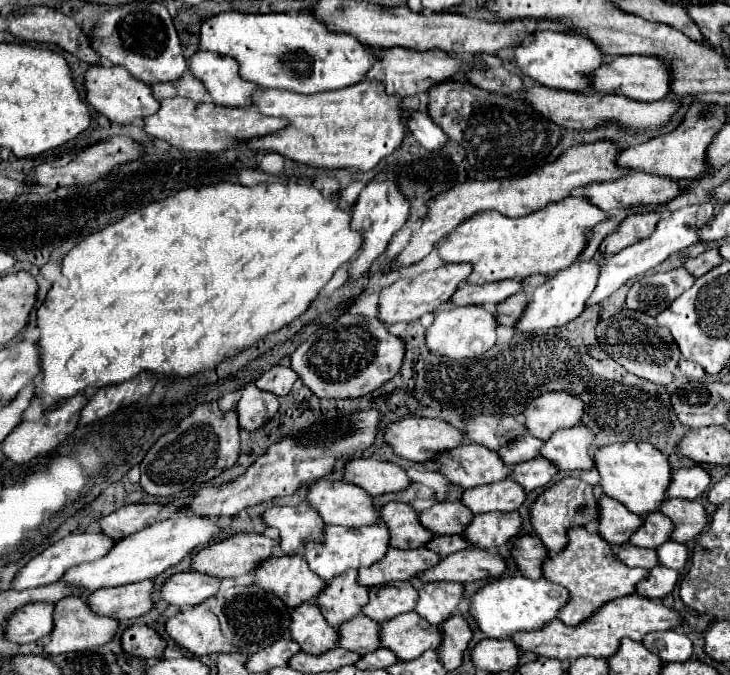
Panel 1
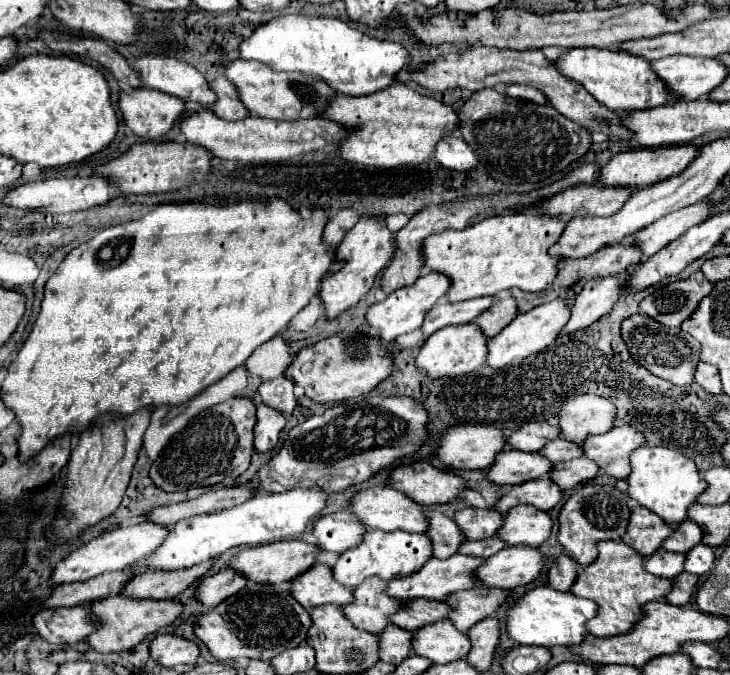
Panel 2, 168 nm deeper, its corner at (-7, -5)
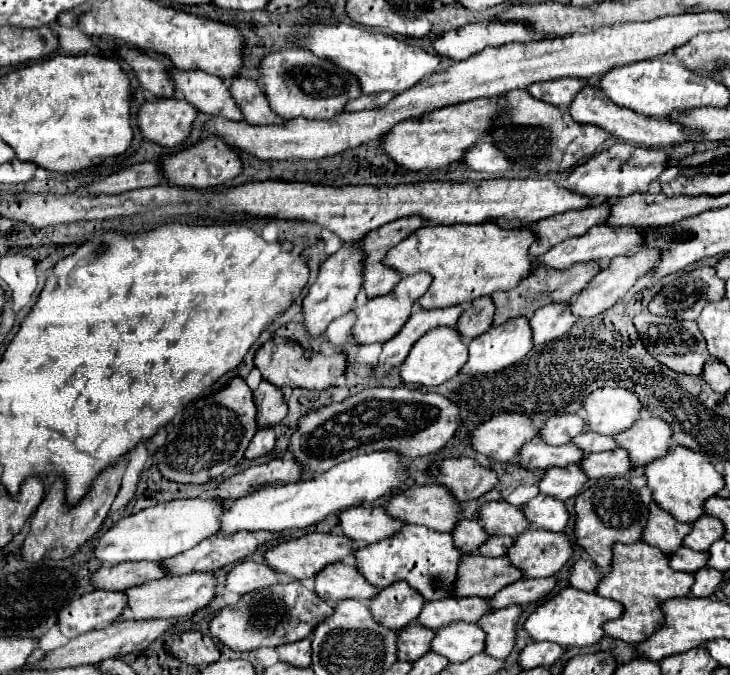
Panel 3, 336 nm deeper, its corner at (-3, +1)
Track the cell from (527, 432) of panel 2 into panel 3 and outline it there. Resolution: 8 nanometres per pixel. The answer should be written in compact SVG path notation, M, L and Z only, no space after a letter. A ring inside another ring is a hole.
M562 414L562 416L552 416L538 432L540 440L546 444L568 444L570 438L574 438L576 434L584 432L584 420L576 414Z

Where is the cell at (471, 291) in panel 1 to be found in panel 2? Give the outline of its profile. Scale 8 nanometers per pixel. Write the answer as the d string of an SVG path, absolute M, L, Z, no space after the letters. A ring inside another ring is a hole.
M486 296L486 298L474 298L474 300L464 300L464 302L438 302L436 308L432 308L432 312L428 312L428 316L424 318L422 324L422 334L424 338L428 338L430 334L434 334L436 330L444 328L444 326L456 326L456 324L470 324L474 322L490 304L494 302L494 298Z

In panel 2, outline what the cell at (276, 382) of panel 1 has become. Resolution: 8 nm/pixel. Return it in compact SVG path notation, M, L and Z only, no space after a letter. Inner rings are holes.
M284 376L262 382L258 388L262 404L278 410L284 416L290 416L292 410L296 408L296 396L292 390L294 390L294 382Z

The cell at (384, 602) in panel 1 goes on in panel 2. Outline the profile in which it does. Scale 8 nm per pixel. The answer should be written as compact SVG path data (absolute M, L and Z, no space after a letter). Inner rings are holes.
M412 600L412 602L406 602L406 608L402 608L400 612L396 612L392 616L392 622L398 622L400 628L414 632L418 628L424 628L428 624L448 618L450 612L452 612L452 608L446 602Z

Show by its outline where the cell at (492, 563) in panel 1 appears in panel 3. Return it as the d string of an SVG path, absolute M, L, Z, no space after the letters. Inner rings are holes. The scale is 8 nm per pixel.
M526 530L514 540L506 556L522 572L522 578L546 578L570 560L572 546L562 532Z

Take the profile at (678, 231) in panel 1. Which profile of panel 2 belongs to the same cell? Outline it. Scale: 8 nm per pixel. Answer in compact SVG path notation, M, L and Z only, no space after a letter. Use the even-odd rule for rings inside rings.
M608 276L590 280L582 292L570 302L570 320L560 330L560 334L572 334L576 330L588 328L600 316L608 314L622 294L624 278Z

